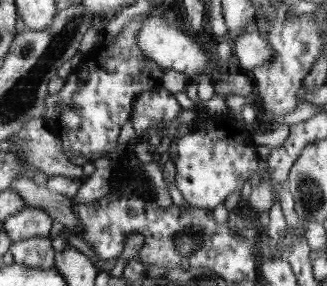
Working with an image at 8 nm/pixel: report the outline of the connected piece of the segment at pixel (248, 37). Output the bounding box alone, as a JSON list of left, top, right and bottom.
[232,21,275,72]

